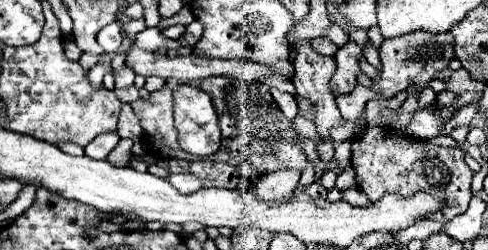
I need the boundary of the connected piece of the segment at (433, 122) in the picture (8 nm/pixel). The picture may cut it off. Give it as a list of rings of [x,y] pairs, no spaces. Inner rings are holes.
[[[425,109],[417,111],[407,127],[407,133],[417,139],[431,139],[437,135],[443,135],[443,125],[447,125],[447,119],[439,117],[435,111]]]

